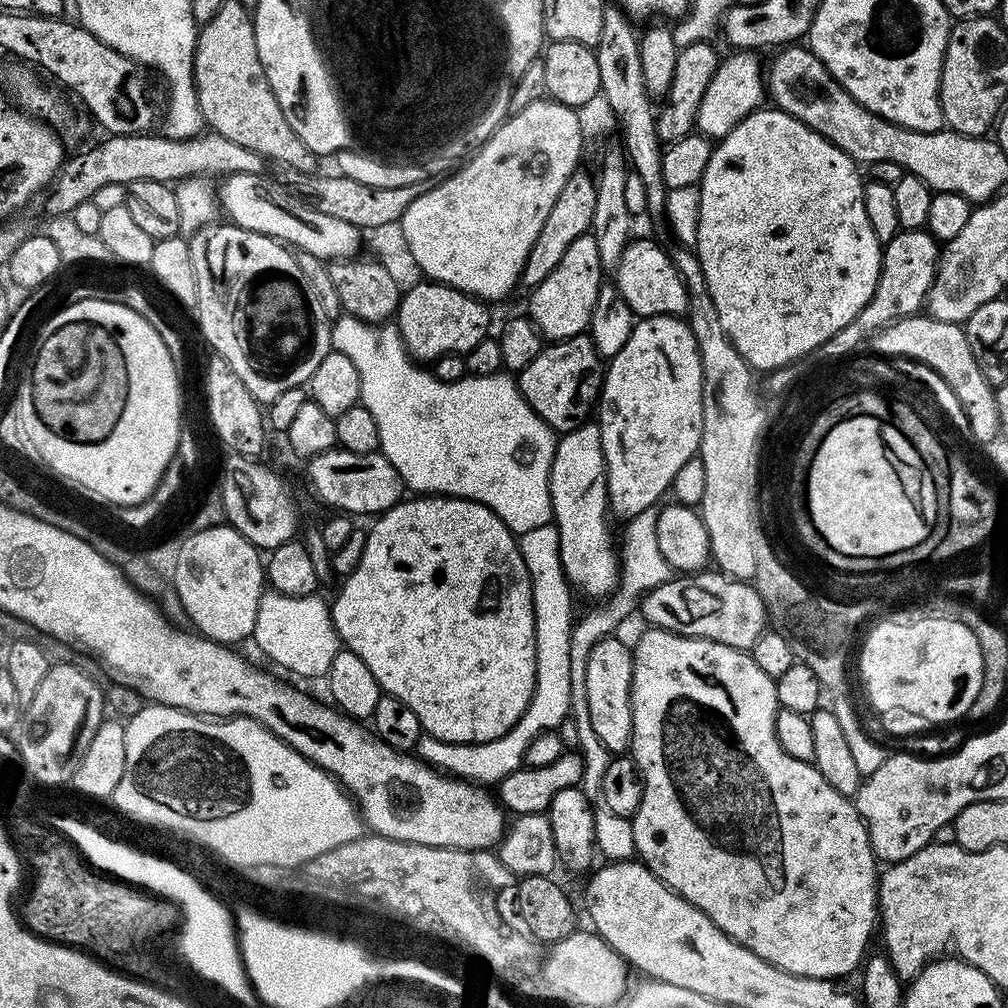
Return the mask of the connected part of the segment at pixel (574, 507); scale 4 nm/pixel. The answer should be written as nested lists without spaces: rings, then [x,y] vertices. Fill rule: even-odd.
[[[585,422],[557,439],[548,489],[552,499],[552,518],[560,535],[560,558],[565,578],[577,593],[580,591],[584,596],[611,597],[618,587],[620,564],[617,549],[616,552],[612,549],[612,532],[608,529],[608,480],[604,477],[604,455],[599,423]]]

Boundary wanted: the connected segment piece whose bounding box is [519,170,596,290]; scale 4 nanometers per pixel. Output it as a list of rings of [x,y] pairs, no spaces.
[[[583,170],[572,173],[571,178],[562,186],[562,194],[558,194],[558,202],[554,202],[554,210],[542,222],[542,231],[538,238],[534,238],[534,246],[522,266],[519,287],[525,290],[537,288],[538,285],[548,277],[562,262],[562,254],[570,250],[570,246],[576,239],[589,235],[594,218],[594,198],[596,197],[596,181],[590,175],[587,176]]]

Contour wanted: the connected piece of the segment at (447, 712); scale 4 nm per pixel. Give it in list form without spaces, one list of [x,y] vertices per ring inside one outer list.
[[[420,494],[412,498],[416,500],[408,499],[401,499],[400,503],[379,513],[371,521],[373,524],[368,528],[366,550],[362,550],[358,570],[343,577],[341,584],[344,585],[336,601],[331,601],[332,625],[336,628],[341,645],[347,651],[358,654],[358,658],[370,666],[370,674],[374,674],[381,689],[389,696],[402,698],[402,702],[406,702],[406,706],[418,714],[418,722],[427,735],[442,742],[462,744],[488,743],[492,739],[502,738],[522,718],[535,688],[534,601],[530,574],[519,552],[517,537],[504,525],[502,518],[494,514],[492,508],[479,504],[477,500],[439,494]]]

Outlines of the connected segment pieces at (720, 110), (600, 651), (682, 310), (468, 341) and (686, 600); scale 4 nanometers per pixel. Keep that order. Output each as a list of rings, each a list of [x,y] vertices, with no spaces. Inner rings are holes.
[[[736,50],[732,56],[724,56],[716,67],[714,78],[710,78],[710,86],[706,86],[706,94],[702,94],[702,106],[698,106],[695,131],[701,136],[722,138],[730,134],[738,122],[742,122],[752,112],[757,111],[766,100],[766,76],[762,71],[762,60],[755,51]]]
[[[613,634],[602,638],[590,650],[590,659],[586,662],[586,706],[590,706],[590,726],[594,734],[598,734],[598,742],[608,748],[609,753],[624,754],[629,751],[632,743],[632,675],[634,662],[632,648],[619,640],[619,635]]]
[[[639,238],[629,240],[628,245],[622,250],[622,258],[616,263],[614,275],[616,275],[616,277],[614,277],[614,283],[620,292],[620,296],[626,298],[626,306],[630,306],[630,310],[637,317],[683,317],[685,313],[687,313],[688,295],[686,294],[686,286],[682,282],[678,270],[674,270],[674,262],[672,261],[671,255],[669,255],[667,251],[663,252],[654,241],[639,240]]]
[[[423,282],[416,284],[412,289],[405,291],[400,297],[400,305],[394,317],[394,323],[400,337],[404,339],[404,345],[408,355],[417,362],[434,362],[440,356],[455,356],[466,354],[478,342],[482,342],[489,335],[488,332],[488,308],[487,303],[481,302],[477,297],[468,295],[451,288],[449,284],[437,284],[435,282]]]
[[[701,570],[691,574],[673,575],[671,580],[662,582],[662,586],[644,593],[638,601],[638,616],[645,620],[643,622],[645,625],[661,628],[679,636],[702,638],[710,642],[722,642],[722,646],[750,650],[754,646],[754,642],[758,642],[758,638],[762,638],[762,634],[769,627],[770,609],[759,596],[759,592],[752,582],[725,576],[719,570],[708,571]]]

